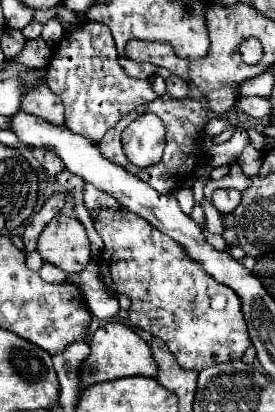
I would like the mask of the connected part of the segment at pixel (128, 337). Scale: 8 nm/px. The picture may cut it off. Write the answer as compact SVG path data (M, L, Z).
M111 320L107 324L99 326L99 330L91 336L89 346L91 346L91 354L87 360L83 360L83 364L79 368L79 388L81 390L85 390L97 382L117 380L123 376L151 376L153 378L157 374L147 342L121 322Z

